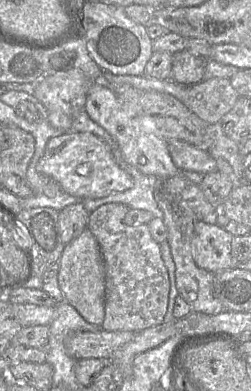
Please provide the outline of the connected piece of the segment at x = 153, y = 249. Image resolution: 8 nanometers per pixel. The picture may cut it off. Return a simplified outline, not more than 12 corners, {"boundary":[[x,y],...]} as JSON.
{"boundary":[[129,207],[89,215],[105,266],[105,331],[164,323],[170,279]]}

